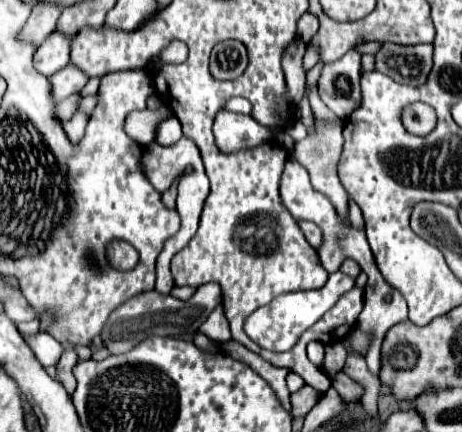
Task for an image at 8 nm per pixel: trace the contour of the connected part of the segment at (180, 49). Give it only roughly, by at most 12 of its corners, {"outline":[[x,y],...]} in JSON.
{"outline":[[170,42],[162,52],[162,64],[180,64],[188,56],[184,42]]}

